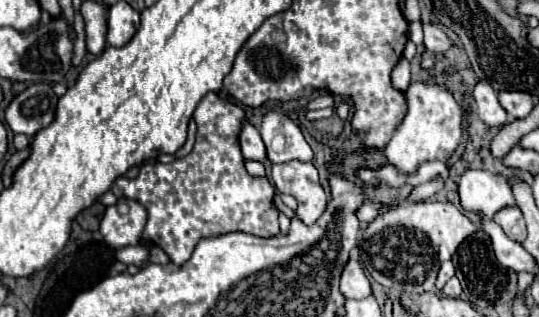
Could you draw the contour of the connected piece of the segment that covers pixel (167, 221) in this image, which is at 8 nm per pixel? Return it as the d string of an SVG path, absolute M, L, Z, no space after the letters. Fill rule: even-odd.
M208 93L196 107L196 127L198 127L196 143L194 143L194 149L186 157L176 159L172 163L144 163L136 179L120 177L112 185L112 193L116 197L124 195L146 207L148 223L144 227L142 237L148 243L164 249L170 261L176 265L184 265L190 259L198 241L204 237L216 237L216 235L242 231L242 233L268 239L280 233L278 231L278 209L274 207L272 183L268 181L268 177L252 177L244 169L244 157L238 145L238 133L242 127L242 119L244 119L244 111L236 103L222 99L218 93Z

